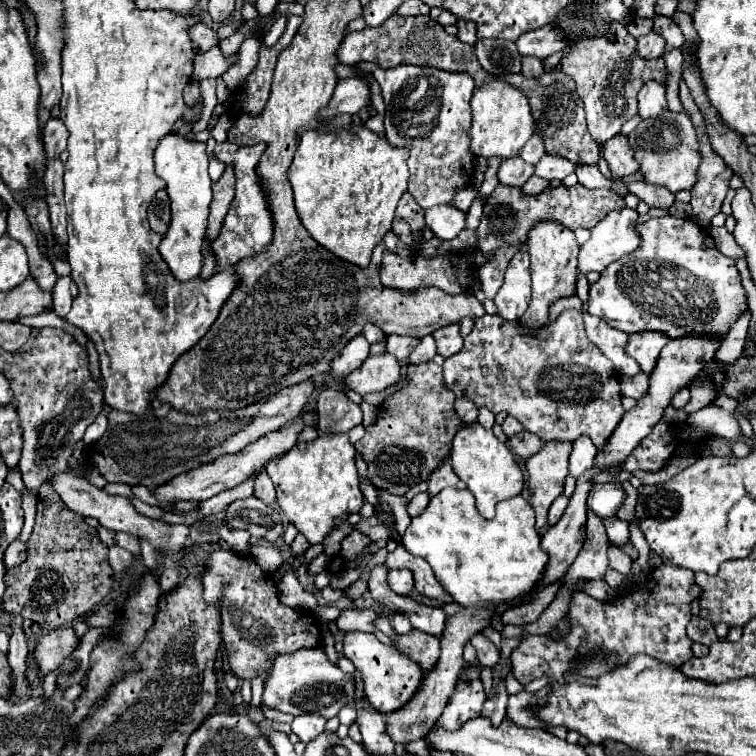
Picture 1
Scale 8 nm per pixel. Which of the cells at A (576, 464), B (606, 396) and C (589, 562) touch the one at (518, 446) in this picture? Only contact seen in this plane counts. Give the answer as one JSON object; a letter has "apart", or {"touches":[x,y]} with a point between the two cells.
{"A":"apart","B":{"touches":[535,433]},"C":"apart"}

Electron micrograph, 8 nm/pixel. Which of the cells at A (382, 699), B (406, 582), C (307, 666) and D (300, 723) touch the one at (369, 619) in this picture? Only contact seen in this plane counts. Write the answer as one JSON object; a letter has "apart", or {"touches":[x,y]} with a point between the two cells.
{"A":{"touches":[359,631]},"B":"apart","C":"apart","D":"apart"}

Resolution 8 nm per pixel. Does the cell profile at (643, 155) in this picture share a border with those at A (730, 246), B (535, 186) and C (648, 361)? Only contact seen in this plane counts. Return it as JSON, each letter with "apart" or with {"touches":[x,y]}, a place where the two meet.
{"A":"apart","B":"apart","C":"apart"}

